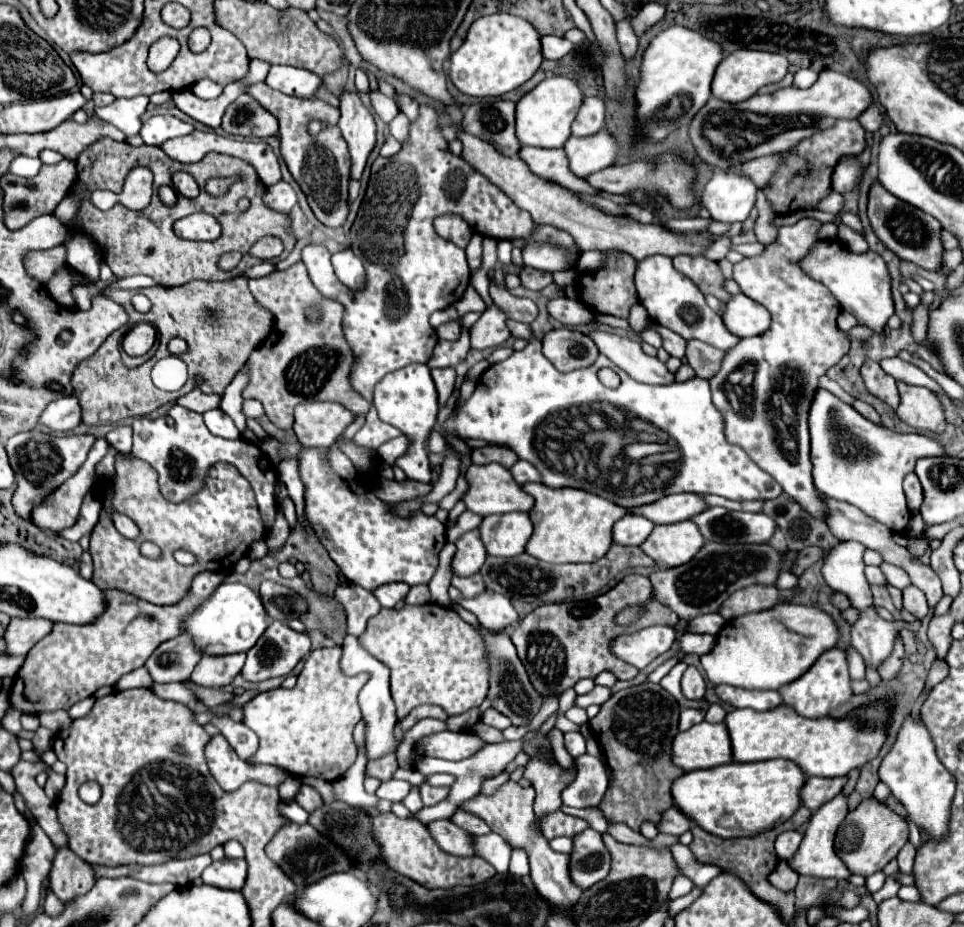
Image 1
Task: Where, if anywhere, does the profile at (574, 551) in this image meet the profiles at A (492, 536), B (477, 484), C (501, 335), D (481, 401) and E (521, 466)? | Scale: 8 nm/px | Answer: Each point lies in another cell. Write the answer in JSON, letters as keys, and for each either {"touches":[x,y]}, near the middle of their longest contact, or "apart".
{"A":{"touches":[532,531]},"B":{"touches":[530,495]},"C":"apart","D":{"touches":[586,491]},"E":{"touches":[531,481]}}

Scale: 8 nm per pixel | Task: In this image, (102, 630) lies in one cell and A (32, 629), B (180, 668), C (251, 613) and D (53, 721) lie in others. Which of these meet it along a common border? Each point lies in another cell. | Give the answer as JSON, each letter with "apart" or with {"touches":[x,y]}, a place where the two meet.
{"A":{"touches":[40,639]},"B":{"touches":[159,645]},"C":{"touches":[198,605]},"D":{"touches":[52,712]}}

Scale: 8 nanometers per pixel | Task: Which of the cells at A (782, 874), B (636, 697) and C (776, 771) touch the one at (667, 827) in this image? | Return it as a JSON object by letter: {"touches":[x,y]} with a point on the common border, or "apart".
{"A":"apart","B":{"touches":[663,812]},"C":{"touches":[684,814]}}

